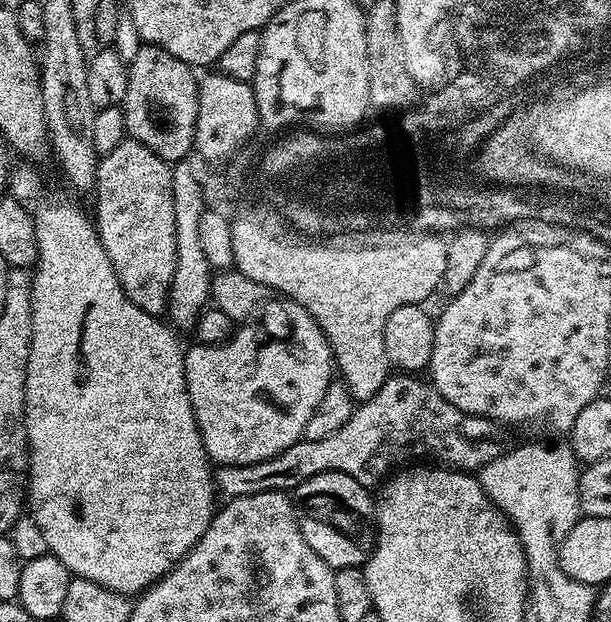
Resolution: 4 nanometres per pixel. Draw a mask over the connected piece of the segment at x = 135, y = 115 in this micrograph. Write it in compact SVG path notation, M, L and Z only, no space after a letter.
M143 44L127 69L127 77L129 86L121 105L127 136L149 146L153 154L165 161L186 161L195 147L199 101L199 80L191 65L181 62L181 58L173 58L164 48Z

